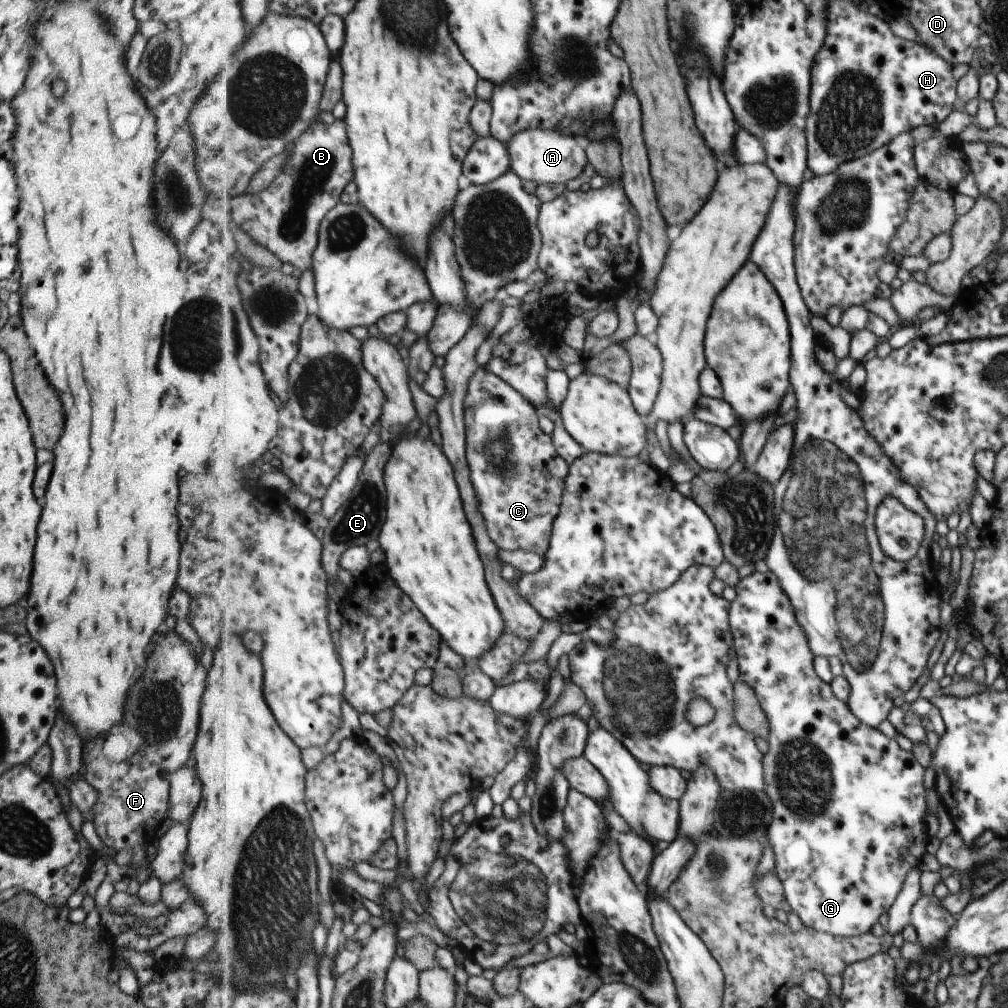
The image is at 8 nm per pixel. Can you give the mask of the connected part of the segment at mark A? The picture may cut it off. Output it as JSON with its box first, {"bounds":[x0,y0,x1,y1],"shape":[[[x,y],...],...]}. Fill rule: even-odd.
{"bounds":[506,129,589,185],"shape":[[[549,129],[521,131],[514,139],[506,142],[512,156],[512,170],[524,180],[533,180],[538,185],[565,185],[569,180],[581,176],[589,166],[587,150],[572,135]]]}

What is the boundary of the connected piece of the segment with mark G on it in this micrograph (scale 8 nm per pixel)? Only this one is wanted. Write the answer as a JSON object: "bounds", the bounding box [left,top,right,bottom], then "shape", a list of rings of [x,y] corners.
{"bounds":[730,567,927,937],"shape":[[[758,567],[753,573],[739,580],[735,587],[737,596],[730,603],[730,625],[734,634],[733,652],[739,666],[739,678],[756,690],[757,698],[768,715],[770,735],[767,738],[769,750],[764,754],[766,793],[772,798],[775,808],[775,820],[769,829],[769,844],[776,854],[775,873],[783,882],[785,898],[788,904],[797,912],[803,926],[816,931],[831,933],[842,937],[861,936],[871,930],[871,926],[887,912],[894,904],[899,888],[907,879],[909,870],[917,866],[919,858],[925,850],[927,833],[925,826],[925,788],[923,788],[923,768],[913,760],[911,752],[903,752],[895,740],[889,740],[879,730],[865,724],[843,702],[832,689],[832,684],[825,682],[815,668],[816,654],[810,645],[804,626],[798,621],[796,608],[792,600],[785,594],[780,578],[765,567]]]}

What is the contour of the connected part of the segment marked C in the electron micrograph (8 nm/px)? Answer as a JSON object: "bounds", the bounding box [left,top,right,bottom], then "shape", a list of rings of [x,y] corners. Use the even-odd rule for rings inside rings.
{"bounds":[466,366,571,555],"shape":[[[480,366],[474,373],[466,396],[466,457],[477,490],[479,510],[489,536],[500,549],[523,549],[546,555],[552,540],[554,522],[564,502],[571,465],[558,454],[552,435],[541,428],[540,415],[536,406],[521,391],[497,376],[488,366]]]}

